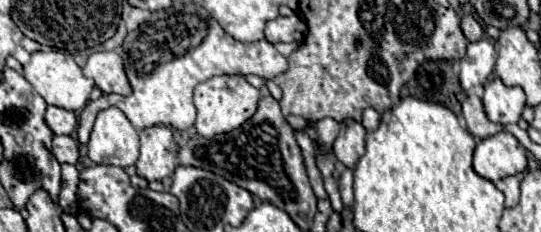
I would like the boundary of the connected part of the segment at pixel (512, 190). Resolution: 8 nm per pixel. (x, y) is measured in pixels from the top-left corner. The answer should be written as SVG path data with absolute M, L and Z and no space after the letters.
M516 176L502 178L500 182L496 182L496 188L502 190L506 196L506 208L516 206L516 202L520 200L520 180Z

